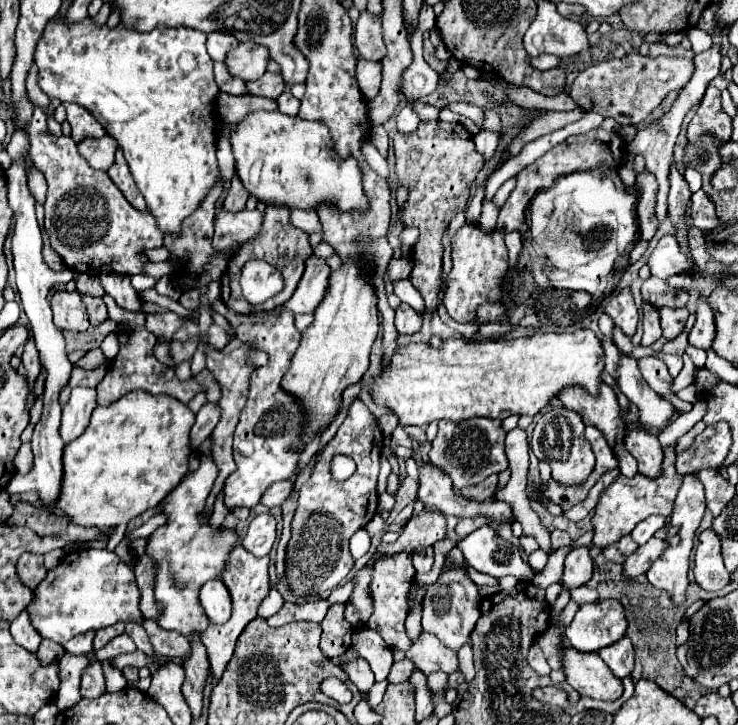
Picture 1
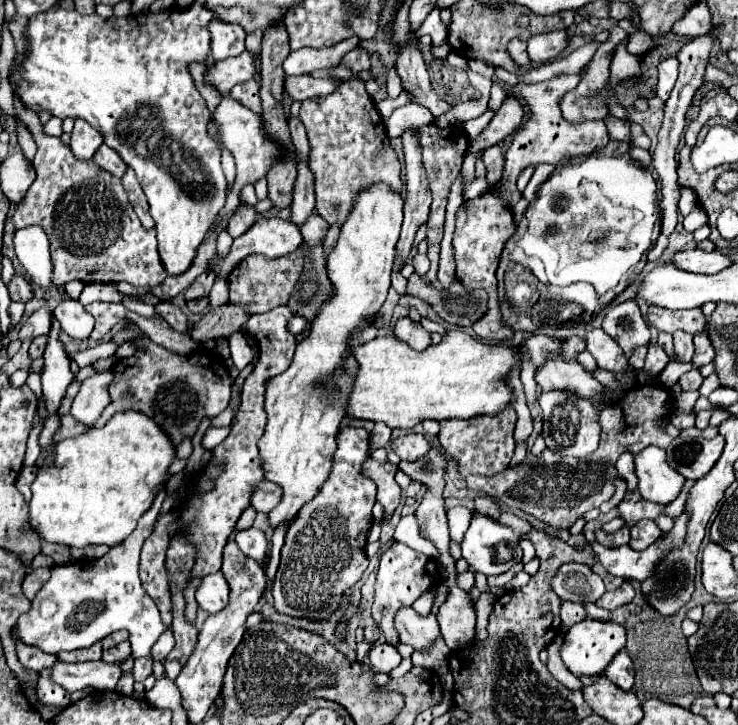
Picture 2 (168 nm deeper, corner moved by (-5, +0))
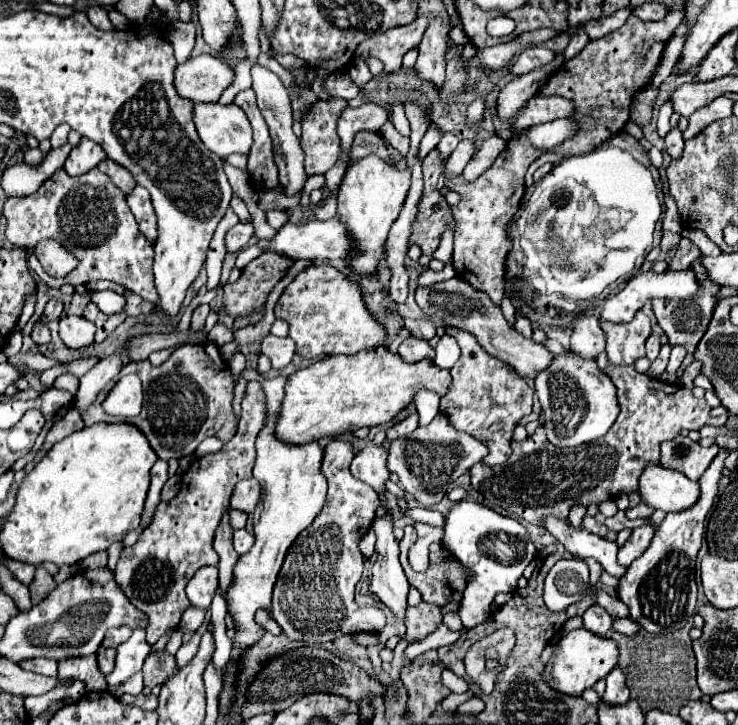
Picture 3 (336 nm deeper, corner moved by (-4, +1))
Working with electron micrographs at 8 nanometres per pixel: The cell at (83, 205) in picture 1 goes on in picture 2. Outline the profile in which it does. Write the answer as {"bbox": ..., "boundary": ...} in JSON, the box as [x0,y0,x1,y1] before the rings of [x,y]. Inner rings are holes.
{"bbox":[11,83,167,287],"boundary":[[[13,83],[11,89],[17,111],[15,119],[31,131],[37,143],[37,155],[33,159],[37,179],[27,191],[27,199],[15,209],[13,223],[17,229],[27,225],[41,225],[45,229],[51,243],[51,257],[55,259],[55,285],[63,287],[73,279],[81,283],[127,281],[135,287],[159,285],[167,277],[167,271],[159,259],[155,229],[141,225],[131,203],[127,203],[121,179],[97,167],[95,161],[77,159],[71,147],[59,137],[47,135],[37,111],[21,101]]]}

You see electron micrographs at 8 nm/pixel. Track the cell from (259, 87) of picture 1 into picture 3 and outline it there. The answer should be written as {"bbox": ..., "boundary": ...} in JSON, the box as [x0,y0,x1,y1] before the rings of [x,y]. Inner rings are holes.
{"bbox":[324,74,360,100],"boundary":[[[332,74],[326,78],[324,88],[328,90],[328,94],[336,96],[336,98],[344,98],[344,100],[352,100],[358,96],[360,86],[356,86],[348,74]]]}

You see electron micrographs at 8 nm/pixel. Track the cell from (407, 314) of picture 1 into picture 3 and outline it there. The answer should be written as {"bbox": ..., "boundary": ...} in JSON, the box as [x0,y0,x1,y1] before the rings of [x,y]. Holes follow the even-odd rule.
{"bbox":[398,336,434,362],"boundary":[[[408,336],[400,348],[398,348],[398,354],[402,356],[404,362],[420,362],[420,360],[434,360],[434,348],[430,348],[428,340],[418,340],[418,338],[412,338]]]}

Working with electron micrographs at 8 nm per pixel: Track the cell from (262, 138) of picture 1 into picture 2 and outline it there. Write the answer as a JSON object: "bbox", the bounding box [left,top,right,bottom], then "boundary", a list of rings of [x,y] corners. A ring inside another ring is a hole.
{"bbox":[203,97,285,243],"boundary":[[[223,97],[223,101],[219,103],[219,107],[215,109],[215,121],[219,123],[219,137],[221,137],[221,145],[225,149],[229,149],[235,157],[235,165],[237,165],[237,177],[235,183],[229,189],[226,204],[216,216],[214,223],[207,232],[203,243],[211,236],[212,230],[220,222],[220,220],[229,212],[234,210],[239,205],[239,193],[245,185],[249,183],[257,183],[259,179],[263,179],[273,165],[281,163],[285,159],[285,145],[281,145],[279,141],[275,141],[267,131],[265,131],[265,121],[263,115],[253,113],[251,109],[243,107],[239,101]]]}

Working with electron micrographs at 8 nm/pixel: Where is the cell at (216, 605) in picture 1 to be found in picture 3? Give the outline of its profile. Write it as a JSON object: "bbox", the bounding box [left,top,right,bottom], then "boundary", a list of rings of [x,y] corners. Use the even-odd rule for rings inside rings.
{"bbox":[186,566,218,608],"boundary":[[[204,566],[188,582],[186,594],[194,606],[208,608],[212,598],[214,598],[216,588],[218,588],[218,568],[216,566]]]}

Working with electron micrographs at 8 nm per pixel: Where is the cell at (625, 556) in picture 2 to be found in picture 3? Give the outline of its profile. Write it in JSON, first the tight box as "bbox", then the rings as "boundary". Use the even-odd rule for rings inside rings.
{"bbox":[542,516,626,578],"boundary":[[[544,516],[542,526],[574,556],[578,558],[594,558],[602,564],[602,568],[620,578],[622,572],[626,572],[626,568],[618,566],[616,554],[618,554],[618,546],[616,542],[604,540],[584,528],[574,528],[570,522],[556,518],[556,516]]]}

